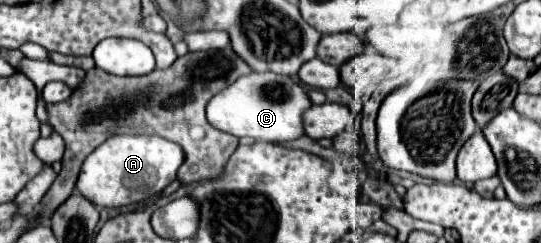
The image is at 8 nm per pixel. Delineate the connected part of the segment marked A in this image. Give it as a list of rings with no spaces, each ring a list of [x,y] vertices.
[[[117,134],[97,146],[83,162],[77,190],[99,208],[119,208],[145,200],[167,188],[183,164],[183,148],[161,136]]]

